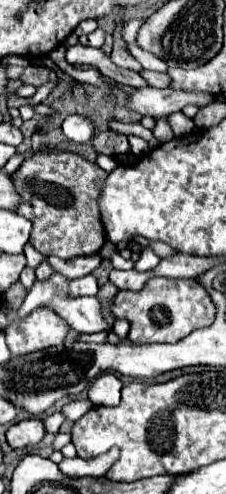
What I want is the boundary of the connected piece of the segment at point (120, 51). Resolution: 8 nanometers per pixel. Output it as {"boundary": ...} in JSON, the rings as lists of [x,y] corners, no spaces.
{"boundary":[[[120,20],[120,22],[116,22],[116,28],[114,28],[114,48],[112,48],[112,54],[110,54],[110,58],[112,58],[112,62],[116,64],[116,66],[120,66],[120,68],[130,68],[130,70],[134,70],[134,72],[140,72],[142,70],[142,66],[136,62],[136,58],[128,52],[128,48],[126,48],[126,42],[122,40],[122,30],[124,30],[124,22]]]}

